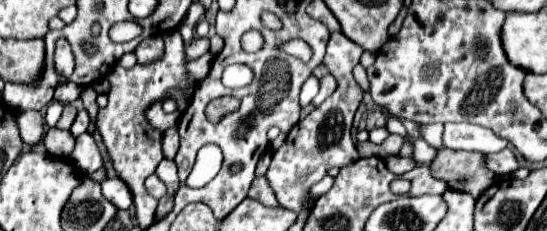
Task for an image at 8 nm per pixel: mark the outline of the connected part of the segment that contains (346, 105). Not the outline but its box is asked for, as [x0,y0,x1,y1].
[267,32,363,214]

